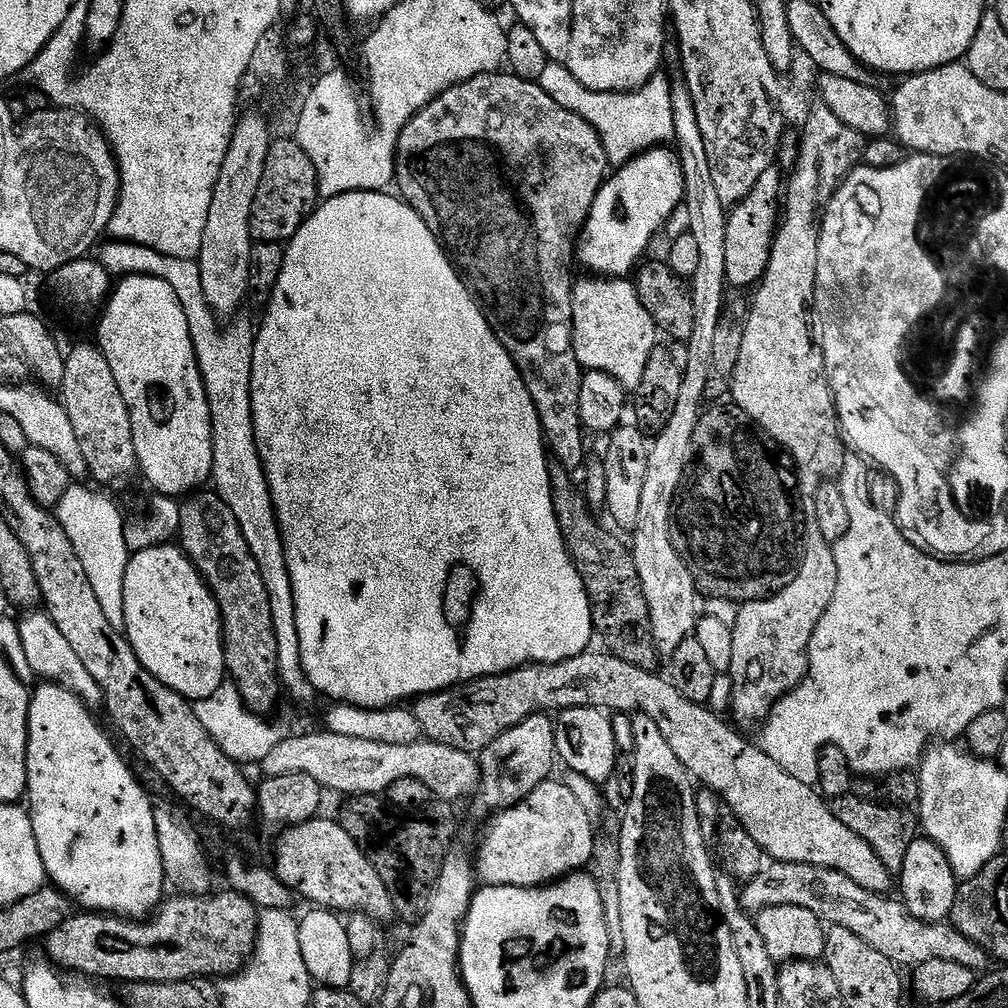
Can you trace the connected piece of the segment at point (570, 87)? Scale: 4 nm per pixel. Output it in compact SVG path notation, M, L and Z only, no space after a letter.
M564 72L562 78L562 102L566 110L578 114L578 118L586 118L586 122L594 126L598 138L602 138L609 165L625 164L650 148L668 146L675 141L673 81L667 80L664 74L651 76L641 88L636 88L632 92L595 92L582 86L582 82L578 82L578 78L574 78L574 74L569 72Z

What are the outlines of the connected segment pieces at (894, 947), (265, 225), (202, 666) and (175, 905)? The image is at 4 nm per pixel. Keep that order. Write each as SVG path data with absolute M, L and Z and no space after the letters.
M768 862L764 871L739 889L740 905L749 914L759 914L767 908L778 906L802 906L802 910L810 910L825 925L851 930L858 934L862 942L870 942L878 954L886 954L892 963L908 970L915 969L917 964L926 962L958 962L972 972L984 974L989 971L990 957L978 942L970 942L966 934L953 928L951 923L927 924L914 914L899 899L889 898L858 886L846 874L833 868L810 866L798 862Z
M273 139L266 154L266 170L262 170L262 182L258 182L258 194L250 214L250 230L253 241L262 244L284 244L303 226L307 217L318 207L320 187L314 170L314 162L306 158L296 139Z
M172 542L144 546L141 552L133 551L128 557L125 574L125 628L138 662L158 678L170 690L174 690L189 702L205 700L226 683L224 666L224 625L220 623L220 611L214 594L192 565L184 549Z
M225 890L221 896L216 895L173 895L173 900L165 899L147 922L137 922L132 918L103 912L77 911L43 941L44 948L48 951L47 959L69 973L95 978L100 982L124 980L128 984L149 984L234 976L252 959L252 950L256 947L256 932L260 928L260 912L251 900L238 892Z

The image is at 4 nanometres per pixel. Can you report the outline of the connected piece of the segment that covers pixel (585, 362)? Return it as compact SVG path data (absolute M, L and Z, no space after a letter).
M628 278L577 279L572 285L572 349L581 369L613 376L626 390L640 387L650 354L658 347L654 318L646 314L635 283Z

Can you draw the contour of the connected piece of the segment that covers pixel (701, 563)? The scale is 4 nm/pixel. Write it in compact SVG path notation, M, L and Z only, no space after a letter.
M735 406L727 407L712 409L709 407L701 415L698 426L694 430L694 438L692 439L694 463L691 465L690 475L681 487L672 509L672 541L674 542L674 550L678 550L682 562L686 562L686 566L696 583L696 591L701 597L714 600L735 600L737 602L766 600L769 596L775 596L776 593L781 592L786 586L790 586L790 582L794 582L800 569L800 559L804 557L802 529L806 524L806 516L805 513L800 513L800 507L802 507L801 501L798 499L800 477L788 453L756 425L754 418L750 418L750 414L746 414L746 410Z

